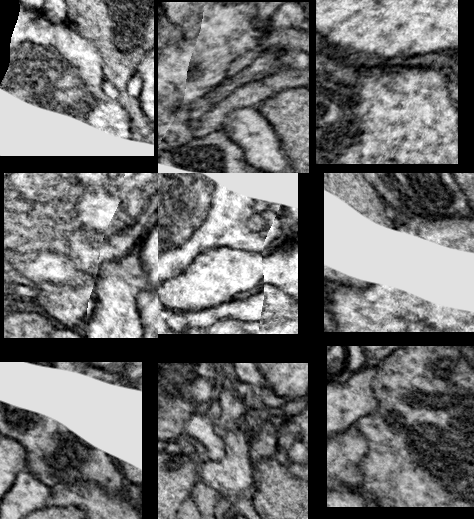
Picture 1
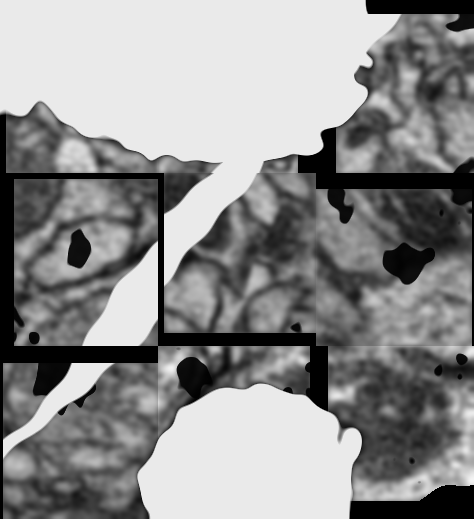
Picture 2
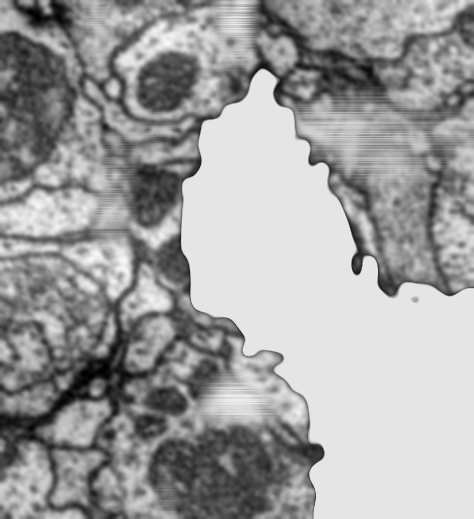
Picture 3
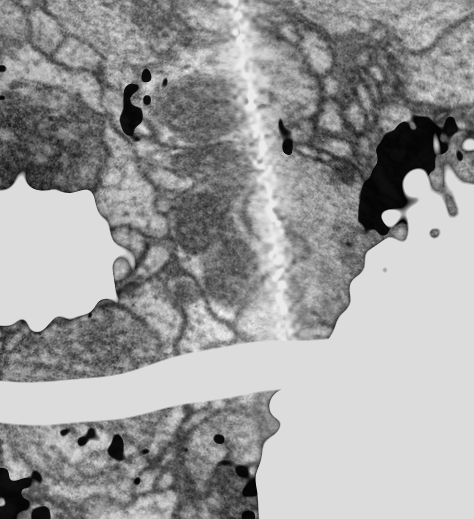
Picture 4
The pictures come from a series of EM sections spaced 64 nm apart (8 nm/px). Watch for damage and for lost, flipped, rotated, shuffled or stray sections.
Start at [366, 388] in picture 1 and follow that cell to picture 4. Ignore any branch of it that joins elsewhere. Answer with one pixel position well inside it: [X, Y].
[153, 515]

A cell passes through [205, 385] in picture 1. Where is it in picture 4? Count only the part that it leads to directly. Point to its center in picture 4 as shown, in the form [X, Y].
[358, 119]

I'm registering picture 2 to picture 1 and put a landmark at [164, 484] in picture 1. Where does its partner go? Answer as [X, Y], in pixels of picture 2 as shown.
[348, 161]

